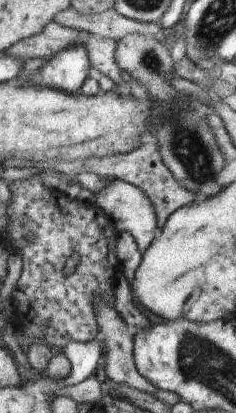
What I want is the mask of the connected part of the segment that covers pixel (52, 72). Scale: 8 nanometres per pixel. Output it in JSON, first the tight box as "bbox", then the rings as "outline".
{"bbox":[16,44,92,94],"outline":[[[76,44],[56,54],[48,63],[39,68],[32,76],[20,76],[16,79],[18,86],[48,86],[62,90],[66,94],[81,92],[84,82],[90,78],[92,60],[84,44]]]}

